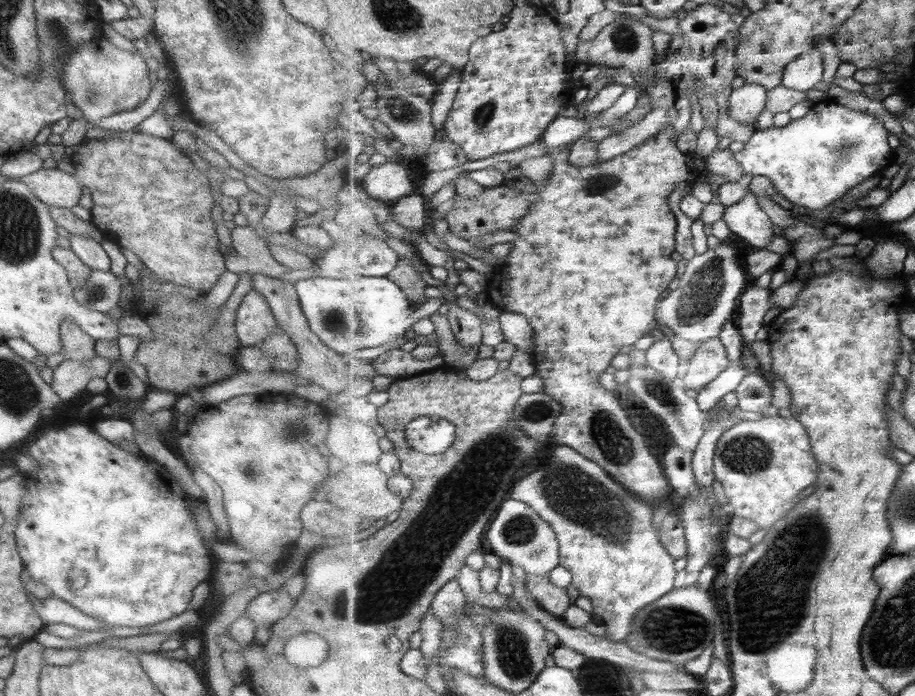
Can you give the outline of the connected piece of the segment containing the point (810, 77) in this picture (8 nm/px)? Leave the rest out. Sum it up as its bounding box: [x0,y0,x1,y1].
[783,48,826,92]

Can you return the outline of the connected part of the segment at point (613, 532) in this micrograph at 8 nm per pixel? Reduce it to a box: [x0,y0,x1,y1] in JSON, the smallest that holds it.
[511,445,679,642]

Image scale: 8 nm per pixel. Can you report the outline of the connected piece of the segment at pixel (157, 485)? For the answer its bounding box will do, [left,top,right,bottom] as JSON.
[15,424,212,627]

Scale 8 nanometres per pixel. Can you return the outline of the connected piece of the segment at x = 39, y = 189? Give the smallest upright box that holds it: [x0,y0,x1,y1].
[20,168,82,209]

